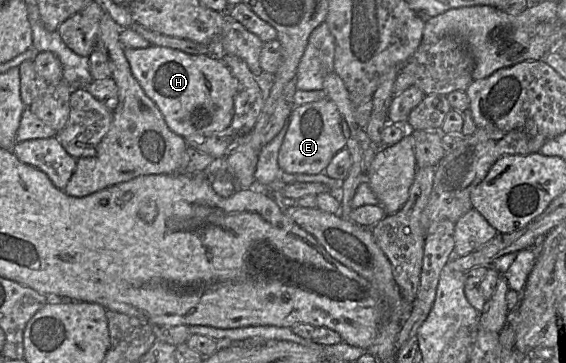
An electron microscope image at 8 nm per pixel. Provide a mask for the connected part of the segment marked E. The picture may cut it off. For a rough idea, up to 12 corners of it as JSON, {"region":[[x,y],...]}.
{"region":[[329,98],[296,105],[283,172],[320,174],[346,148]]}

